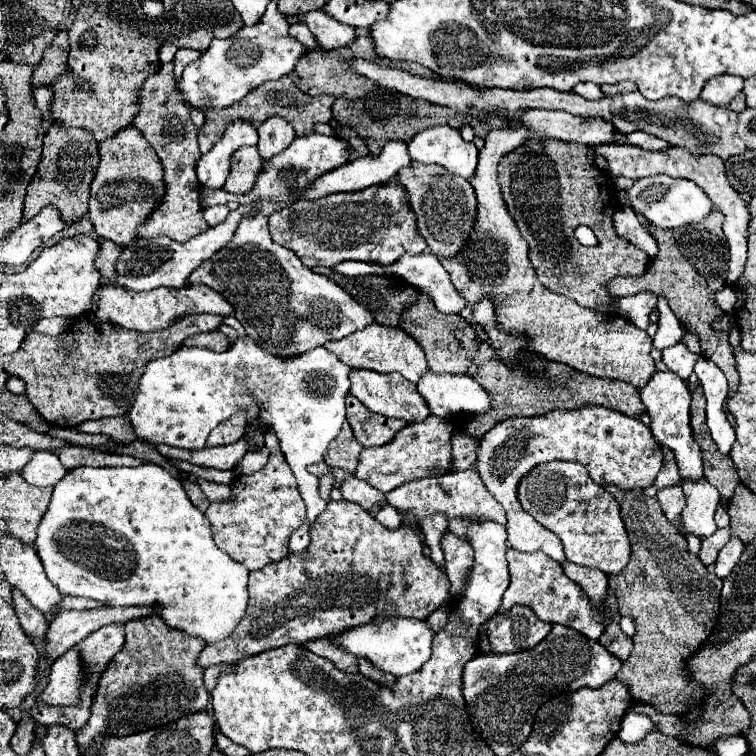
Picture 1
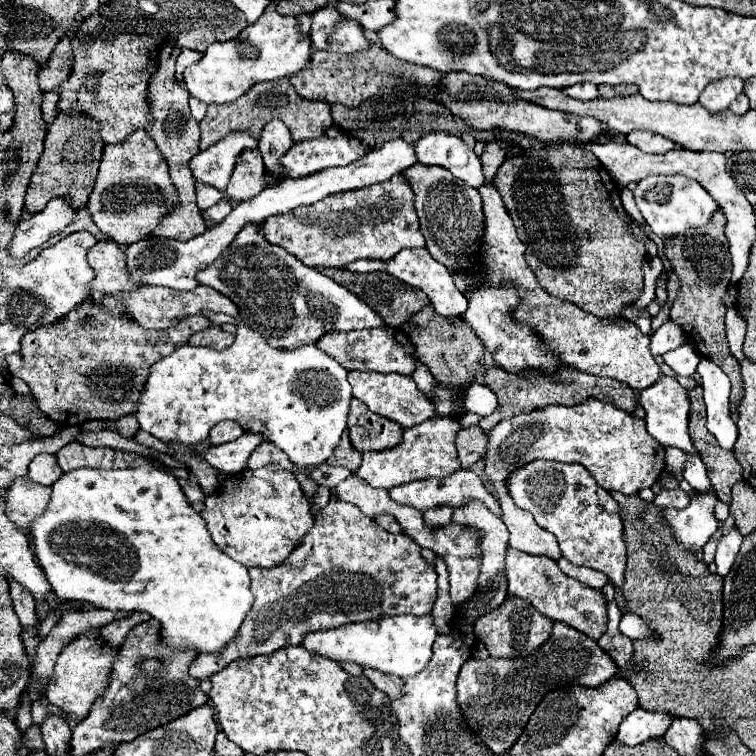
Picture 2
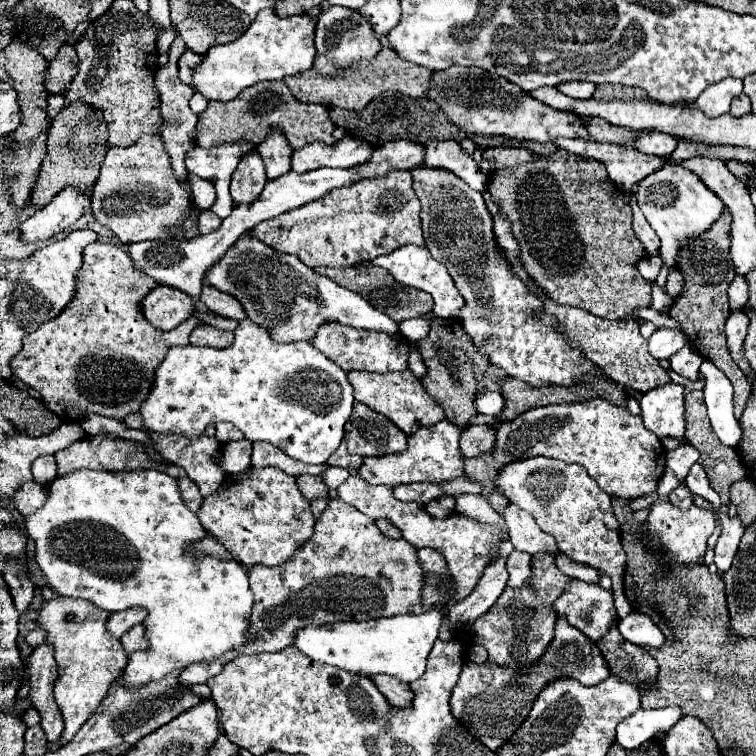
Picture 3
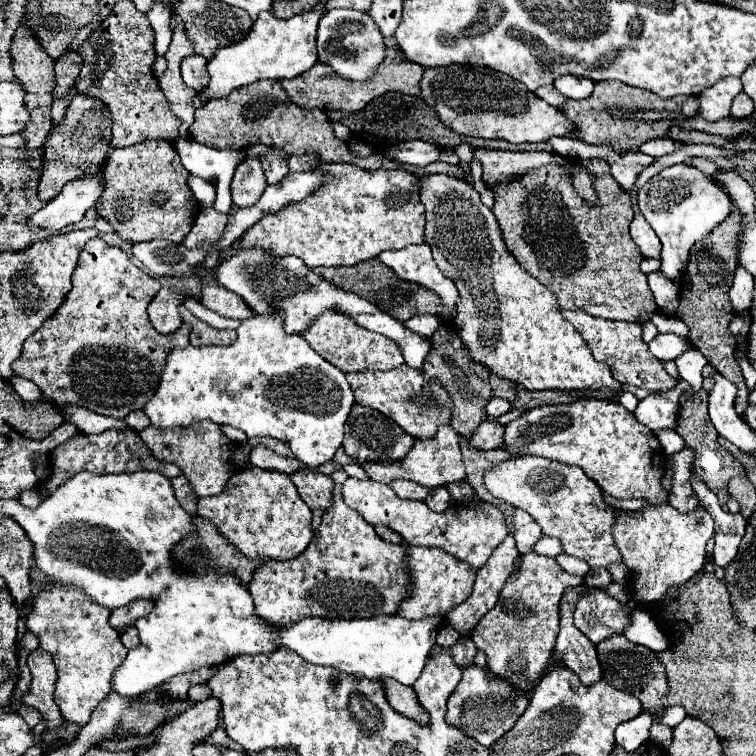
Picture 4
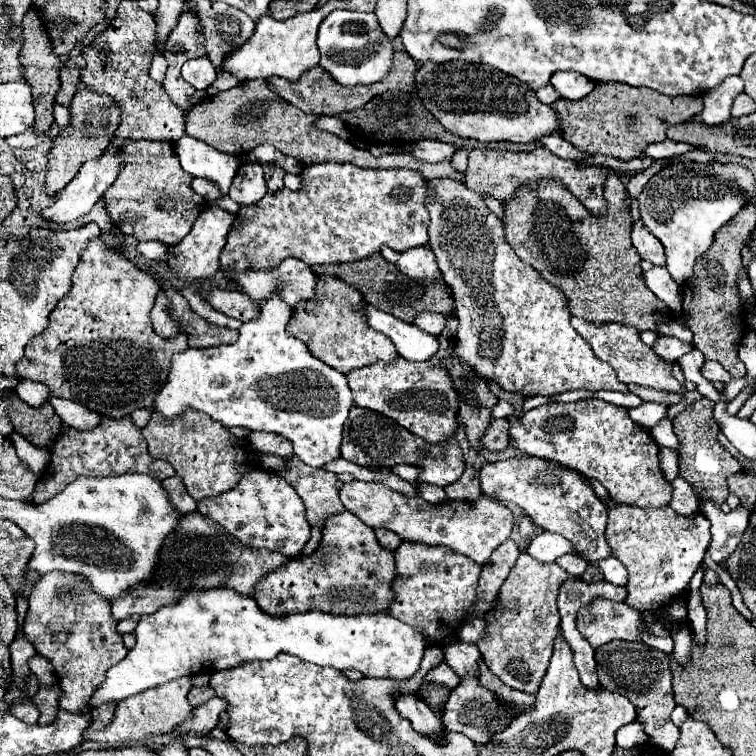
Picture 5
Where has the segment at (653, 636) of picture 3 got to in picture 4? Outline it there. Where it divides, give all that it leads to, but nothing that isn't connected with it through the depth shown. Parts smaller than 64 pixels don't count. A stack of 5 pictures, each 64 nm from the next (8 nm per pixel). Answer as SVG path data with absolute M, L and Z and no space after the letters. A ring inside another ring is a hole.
M634 608L630 614L630 626L624 630L624 636L630 642L642 644L650 650L664 650L668 646L668 638L666 634L658 628L658 624L654 622L654 618L642 610L642 608Z

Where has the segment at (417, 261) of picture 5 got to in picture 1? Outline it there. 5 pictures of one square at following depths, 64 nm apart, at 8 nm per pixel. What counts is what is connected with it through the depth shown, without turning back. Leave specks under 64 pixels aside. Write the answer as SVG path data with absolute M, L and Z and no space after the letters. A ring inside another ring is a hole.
M422 252L418 256L402 256L398 260L398 264L392 264L392 266L380 266L380 264L364 264L364 262L344 262L344 264L338 264L336 268L332 268L334 272L338 274L346 274L346 276L366 276L366 274L378 274L378 276L396 276L396 278L402 278L406 280L408 284L420 288L422 292L426 292L434 302L436 302L436 308L444 314L460 314L460 310L464 308L464 300L458 296L456 288L452 286L450 282L450 276L448 272L444 270L444 266L438 262L438 258L430 252Z

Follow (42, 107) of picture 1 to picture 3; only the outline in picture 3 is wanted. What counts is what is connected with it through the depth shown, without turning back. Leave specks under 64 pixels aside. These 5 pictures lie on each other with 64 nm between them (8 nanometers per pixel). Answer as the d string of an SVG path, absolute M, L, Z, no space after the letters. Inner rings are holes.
M50 94L48 96L48 106L46 106L46 112L48 112L48 118L52 120L62 108L64 108L64 96L62 94Z

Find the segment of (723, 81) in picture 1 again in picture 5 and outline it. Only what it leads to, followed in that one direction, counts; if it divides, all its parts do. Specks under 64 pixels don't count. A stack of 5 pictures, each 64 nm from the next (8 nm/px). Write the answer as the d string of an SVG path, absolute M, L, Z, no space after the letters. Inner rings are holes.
M728 76L724 82L720 82L716 88L708 90L702 100L704 100L704 110L700 114L704 124L722 124L728 120L730 108L734 98L744 90L744 84L740 76Z

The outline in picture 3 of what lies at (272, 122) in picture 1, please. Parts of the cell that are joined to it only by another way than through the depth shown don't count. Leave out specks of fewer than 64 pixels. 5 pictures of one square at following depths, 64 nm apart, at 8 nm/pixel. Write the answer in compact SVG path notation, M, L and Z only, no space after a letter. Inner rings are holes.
M274 128L262 144L256 146L256 150L260 152L264 164L266 164L266 174L270 180L276 180L276 176L282 176L284 172L290 170L290 154L292 148L286 140L286 136Z

